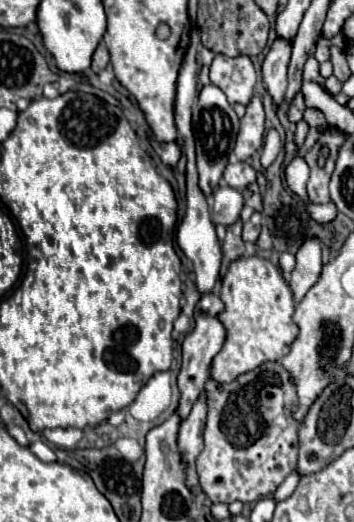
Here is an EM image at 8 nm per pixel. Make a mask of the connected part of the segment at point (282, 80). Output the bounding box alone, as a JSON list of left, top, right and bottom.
[262,40,290,104]

